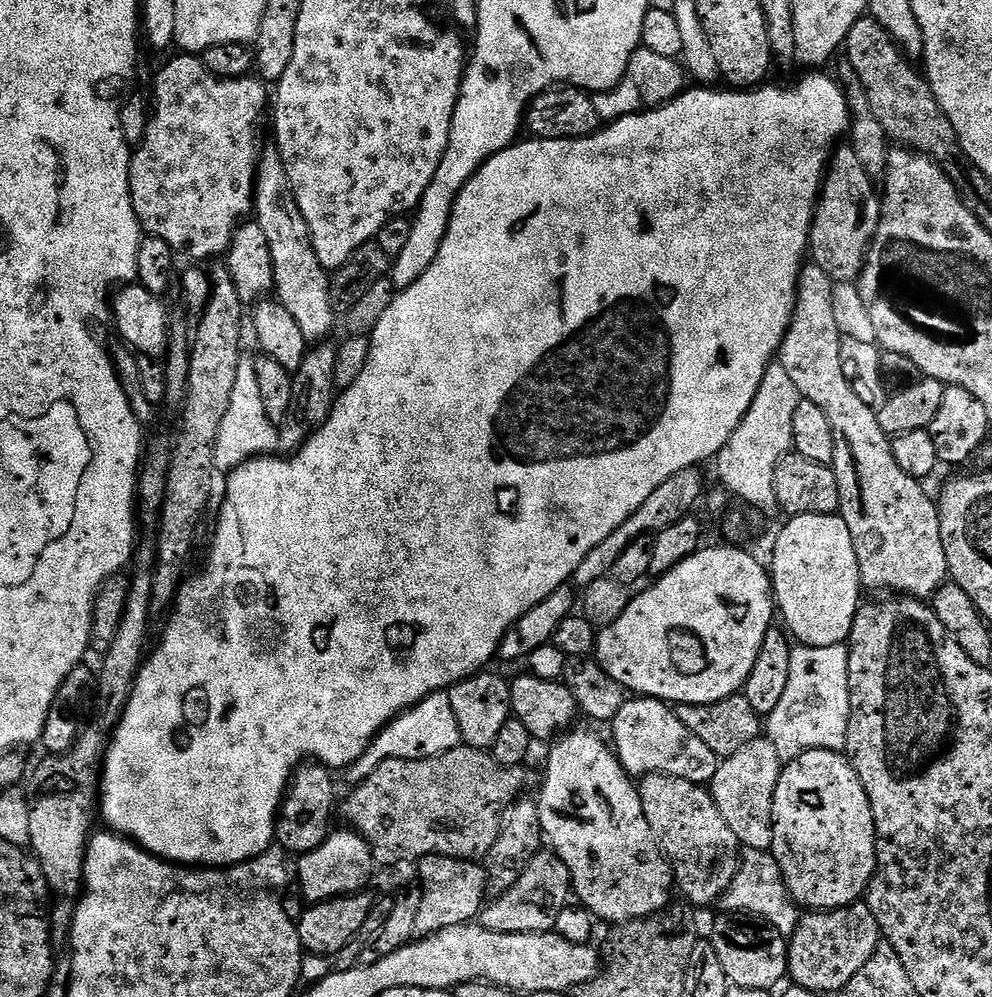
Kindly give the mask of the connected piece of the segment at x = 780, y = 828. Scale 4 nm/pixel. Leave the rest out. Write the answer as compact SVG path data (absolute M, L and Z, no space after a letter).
M810 750L787 761L778 778L778 790L774 790L772 829L774 842L770 851L797 905L808 910L847 908L867 893L868 883L876 873L876 823L866 790L847 755Z

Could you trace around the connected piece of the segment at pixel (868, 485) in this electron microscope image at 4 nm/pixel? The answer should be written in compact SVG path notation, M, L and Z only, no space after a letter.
M808 262L800 269L800 279L796 290L796 307L792 310L792 320L788 324L788 329L784 335L784 340L780 344L778 353L778 363L785 368L787 374L790 374L791 381L797 386L801 397L810 402L814 402L814 406L819 406L830 420L831 429L834 430L835 440L835 458L832 467L835 470L835 478L838 480L839 492L839 515L843 521L850 526L850 538L854 542L854 554L858 554L858 570L860 571L860 582L865 589L873 588L876 592L892 592L888 594L903 594L908 598L930 598L936 592L941 584L949 579L948 563L946 562L946 550L942 546L942 526L940 525L940 509L937 501L932 500L924 493L925 485L921 481L916 480L906 474L904 470L899 469L898 462L895 462L892 452L891 437L887 436L878 424L875 409L865 406L862 398L858 398L858 394L854 394L852 389L852 381L849 373L846 371L846 365L840 356L840 341L842 339L838 330L838 322L834 322L834 294L832 293L834 285L832 280L826 274L826 270L822 270L822 266Z

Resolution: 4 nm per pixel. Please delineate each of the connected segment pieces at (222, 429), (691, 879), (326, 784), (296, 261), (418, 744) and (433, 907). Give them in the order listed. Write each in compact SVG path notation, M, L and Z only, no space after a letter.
M241 359L234 378L234 390L230 393L226 414L222 414L222 424L218 426L218 436L214 442L214 462L221 473L227 474L240 464L258 456L275 453L279 449L279 427L266 418L262 397L258 391L258 374L254 374L252 360Z
M652 772L649 776L639 777L638 787L642 798L642 810L646 822L650 822L650 830L654 834L656 843L660 845L668 864L672 868L675 887L680 887L683 899L689 905L713 904L728 891L740 869L742 846L738 838L734 838L734 830L722 819L722 813L714 802L711 791L707 787L686 782L686 778L678 778L670 774Z
M305 762L292 773L291 783L284 794L284 799L280 802L280 810L276 814L276 838L275 843L279 845L285 853L293 852L296 858L305 856L310 850L318 850L322 842L326 842L328 833L333 827L332 824L332 799L336 792L332 789L333 773L325 768L323 764L315 762Z
M268 146L265 152L263 149L258 156L254 219L258 226L262 226L266 242L270 246L275 299L279 300L282 306L286 306L286 310L294 317L294 322L298 322L305 338L310 342L323 341L327 337L324 335L331 330L332 323L335 320L337 323L338 320L328 286L330 276L318 262L318 254L314 254L306 218L302 218L298 202L294 202L294 194L286 178L286 166L279 152L272 146Z
M435 692L391 720L368 744L368 749L350 765L346 775L352 782L359 782L368 777L384 760L425 760L438 754L446 754L461 747L461 744L458 718L454 718L448 693Z
M425 856L419 861L418 867L422 907L418 909L418 918L414 921L417 937L433 936L450 926L473 923L479 917L485 903L486 877L483 867L477 861L449 856Z

